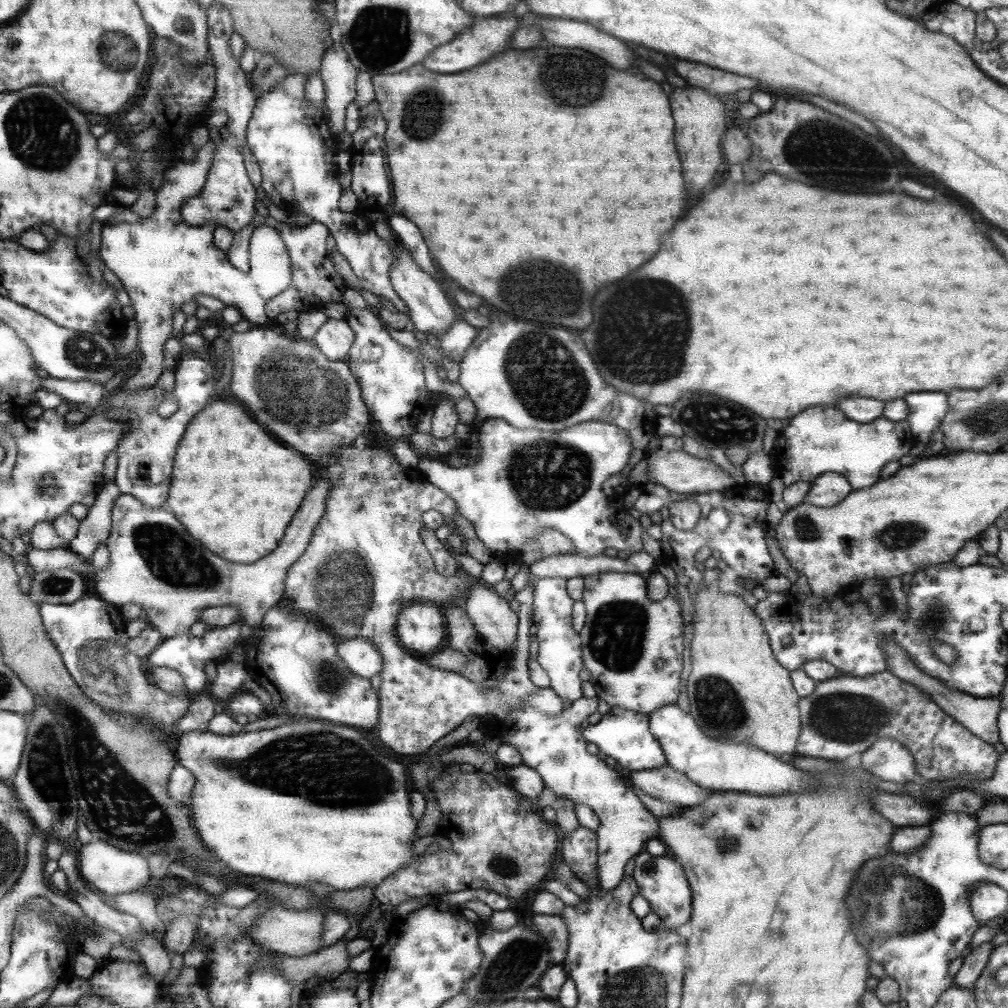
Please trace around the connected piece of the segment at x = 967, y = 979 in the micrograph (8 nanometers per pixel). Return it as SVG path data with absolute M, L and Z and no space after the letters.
M989 941L982 942L973 948L955 973L953 986L967 989L974 988L978 976L982 974L983 968L989 962L990 954L994 947L994 944Z

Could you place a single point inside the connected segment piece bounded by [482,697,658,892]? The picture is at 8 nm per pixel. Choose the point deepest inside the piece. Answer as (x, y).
(552, 746)

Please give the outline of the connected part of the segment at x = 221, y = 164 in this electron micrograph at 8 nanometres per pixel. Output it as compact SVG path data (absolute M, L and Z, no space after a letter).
M215 133L209 136L214 144L213 162L210 164L209 174L206 176L206 182L202 186L202 191L196 196L184 203L182 210L183 220L187 225L197 227L213 221L216 227L227 228L232 233L241 230L251 218L255 218L257 212L253 205L255 204L255 188L249 183L249 178L243 167L241 153L234 147L229 140L217 138Z

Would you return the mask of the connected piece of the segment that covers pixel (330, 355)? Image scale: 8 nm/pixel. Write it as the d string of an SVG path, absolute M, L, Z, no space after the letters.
M328 318L317 329L312 341L327 360L346 363L354 342L354 331L344 318L339 320Z

